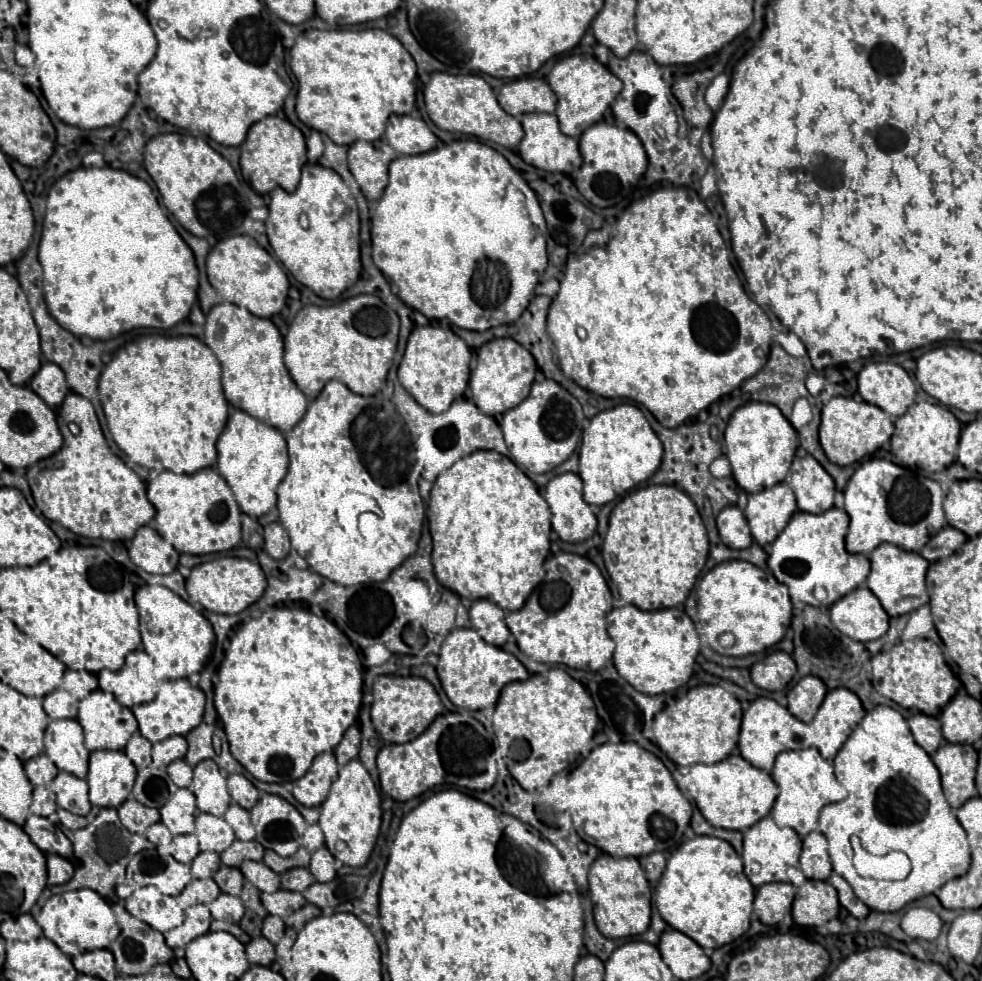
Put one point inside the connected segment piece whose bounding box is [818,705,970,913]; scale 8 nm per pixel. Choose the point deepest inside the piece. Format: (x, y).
(895, 801)

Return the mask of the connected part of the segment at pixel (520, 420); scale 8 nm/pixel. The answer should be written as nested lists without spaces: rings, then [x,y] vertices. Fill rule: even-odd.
[[[546,379],[542,383],[534,383],[530,395],[500,417],[500,427],[508,445],[508,458],[518,463],[523,471],[528,471],[524,472],[526,474],[543,474],[556,469],[572,455],[584,429],[584,413],[576,397],[556,381]]]

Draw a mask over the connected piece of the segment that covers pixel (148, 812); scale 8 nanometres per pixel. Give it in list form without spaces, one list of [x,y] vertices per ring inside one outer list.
[[[136,799],[124,801],[124,805],[118,807],[118,815],[120,815],[122,825],[124,825],[128,831],[138,833],[138,835],[142,835],[152,823],[160,821],[158,809],[140,805]]]

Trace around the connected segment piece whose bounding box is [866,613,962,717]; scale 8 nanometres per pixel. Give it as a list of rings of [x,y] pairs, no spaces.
[[[909,614],[900,617],[890,617],[889,629],[886,635],[900,635],[899,642],[890,643],[887,651],[874,655],[870,661],[870,675],[874,689],[898,703],[906,709],[918,709],[922,713],[928,713],[932,717],[938,717],[944,709],[944,705],[956,695],[960,689],[960,679],[954,677],[950,667],[946,665],[940,647],[930,639],[912,639],[903,641],[904,629],[908,623]]]

